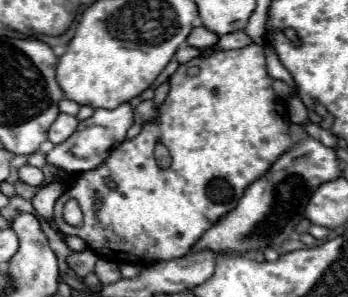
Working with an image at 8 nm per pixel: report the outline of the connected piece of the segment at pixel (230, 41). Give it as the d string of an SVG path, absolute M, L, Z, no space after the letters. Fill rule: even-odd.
M240 29L240 31L232 31L228 35L222 35L216 47L220 47L220 49L240 49L240 47L246 47L250 43L252 43L252 39L246 35L246 31Z

